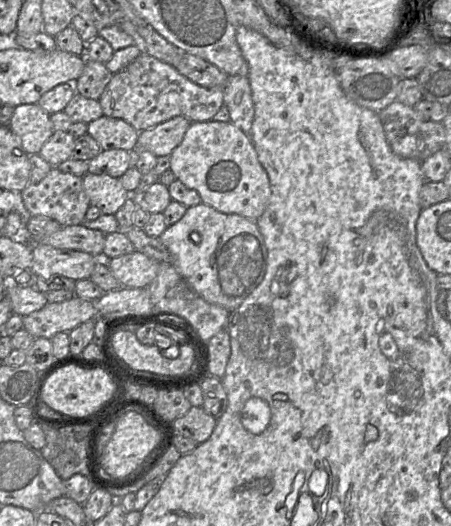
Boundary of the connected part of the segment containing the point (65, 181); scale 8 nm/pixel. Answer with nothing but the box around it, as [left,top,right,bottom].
[21,167,90,226]

